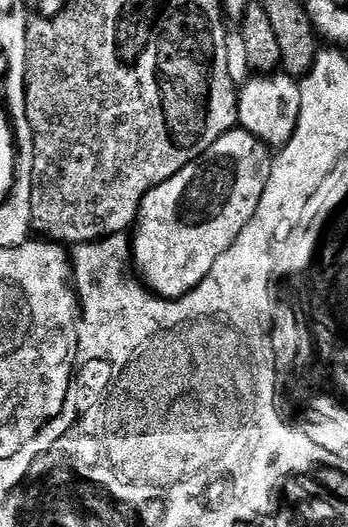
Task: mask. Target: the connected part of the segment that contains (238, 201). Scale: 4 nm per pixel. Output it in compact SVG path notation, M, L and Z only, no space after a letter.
M241 129L229 131L212 145L209 154L209 157L188 164L168 181L153 187L142 198L138 209L138 222L132 231L132 263L138 266L141 282L161 299L181 299L209 277L218 258L229 250L252 221L270 180L271 148L252 137L252 133Z

